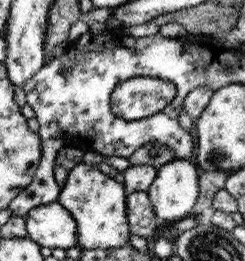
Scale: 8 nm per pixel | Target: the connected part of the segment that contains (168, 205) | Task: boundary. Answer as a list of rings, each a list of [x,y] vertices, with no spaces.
[[[173,159],[157,169],[155,179],[146,192],[150,196],[154,217],[158,219],[160,226],[174,224],[192,215],[192,209],[199,195],[198,179],[200,174],[196,164],[188,159]]]

